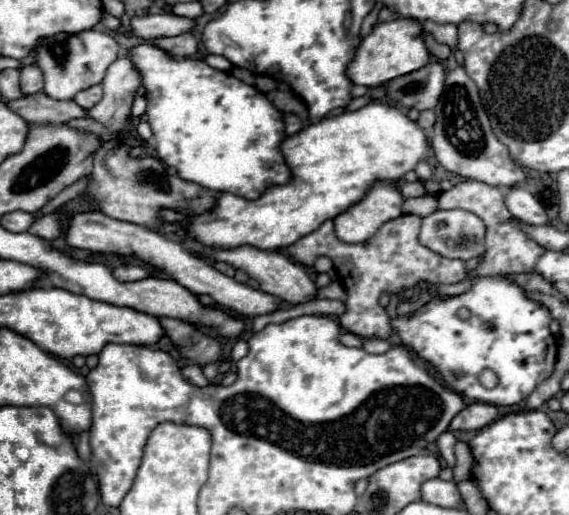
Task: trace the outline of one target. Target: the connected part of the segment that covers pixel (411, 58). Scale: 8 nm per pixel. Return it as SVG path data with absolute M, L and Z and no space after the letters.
M394 19L374 25L372 33L362 39L360 47L356 49L354 59L346 67L346 75L354 85L364 87L378 87L398 75L406 75L424 67L430 61L430 53L422 39L424 27L416 19Z

